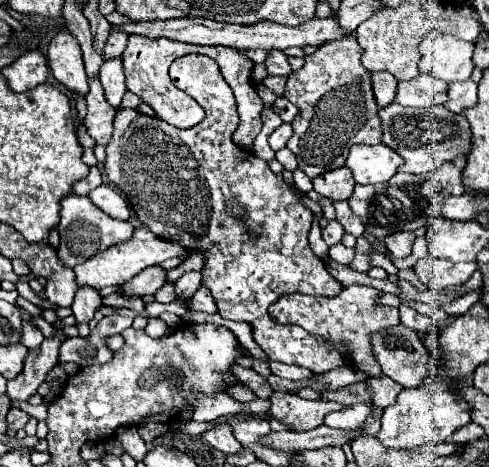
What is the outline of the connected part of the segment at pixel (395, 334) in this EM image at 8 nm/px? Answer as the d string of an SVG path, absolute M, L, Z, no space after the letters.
M403 324L391 326L391 330L383 330L383 334L373 334L371 348L375 350L381 372L403 388L421 386L429 374L431 358L427 348L419 342L419 332Z

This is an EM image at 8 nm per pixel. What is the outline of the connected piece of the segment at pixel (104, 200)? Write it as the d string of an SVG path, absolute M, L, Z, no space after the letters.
M101 184L99 188L95 188L93 192L89 192L89 198L93 200L93 204L97 208L101 208L107 216L115 218L115 220L129 220L131 212L127 202L121 198L121 194L117 190L113 190L111 186Z

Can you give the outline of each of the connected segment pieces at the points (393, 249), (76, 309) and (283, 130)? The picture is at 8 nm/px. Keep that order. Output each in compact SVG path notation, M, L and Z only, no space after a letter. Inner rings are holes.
M397 232L385 238L387 250L395 256L395 258L407 258L411 254L411 246L413 246L415 234L413 232Z
M79 286L77 294L75 294L75 298L73 298L73 304L71 304L73 316L75 316L77 324L79 324L79 322L89 322L89 320L93 320L95 310L101 306L101 298L103 298L103 296L99 294L99 290L91 290L89 286Z
M281 124L271 136L269 136L269 144L271 144L271 148L277 152L277 150L281 150L281 148L285 148L285 144L287 144L287 140L291 138L291 126L289 124Z

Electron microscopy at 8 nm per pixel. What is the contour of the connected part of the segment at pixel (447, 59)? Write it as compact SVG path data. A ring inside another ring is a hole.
M427 34L419 44L419 70L435 74L445 82L463 82L473 72L473 42L461 40L453 34Z

